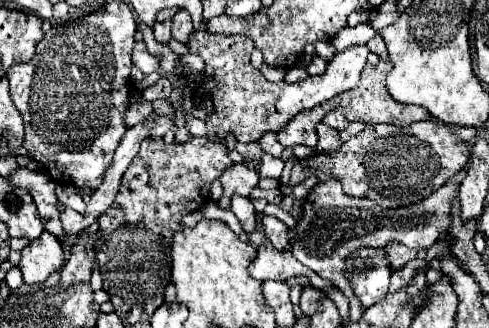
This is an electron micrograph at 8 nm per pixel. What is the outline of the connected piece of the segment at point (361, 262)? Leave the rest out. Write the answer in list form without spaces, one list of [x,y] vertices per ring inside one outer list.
[[[380,248],[358,252],[358,256],[352,256],[346,266],[346,270],[350,270],[352,288],[364,308],[384,300],[392,272],[386,268],[386,260],[382,260]]]

